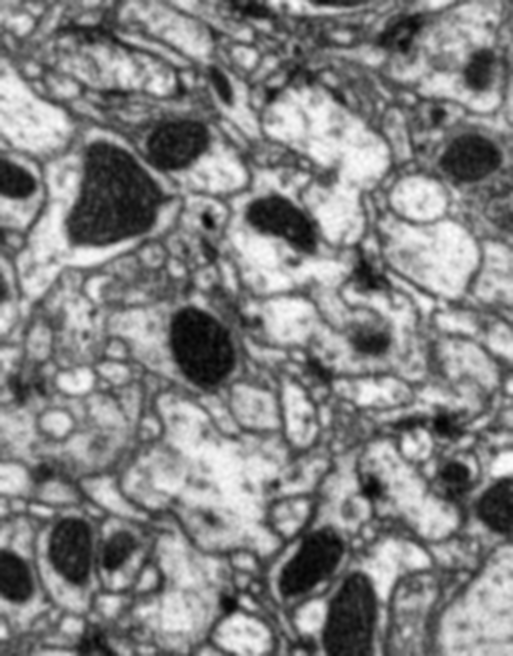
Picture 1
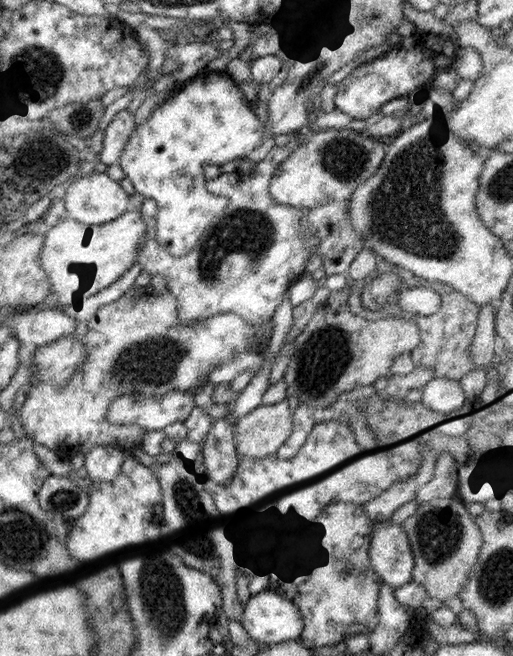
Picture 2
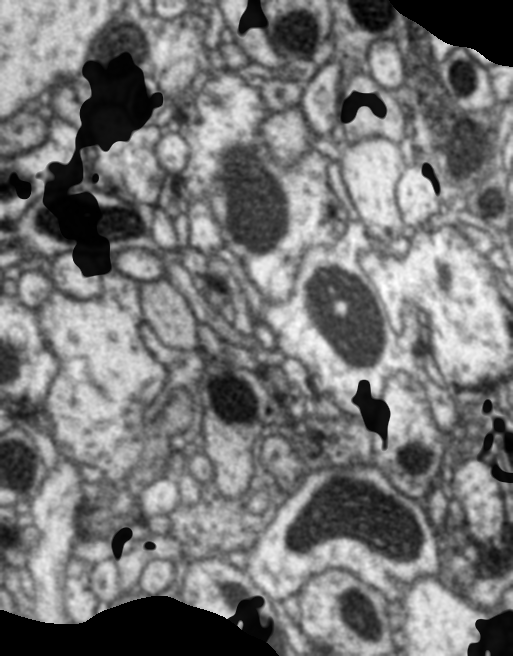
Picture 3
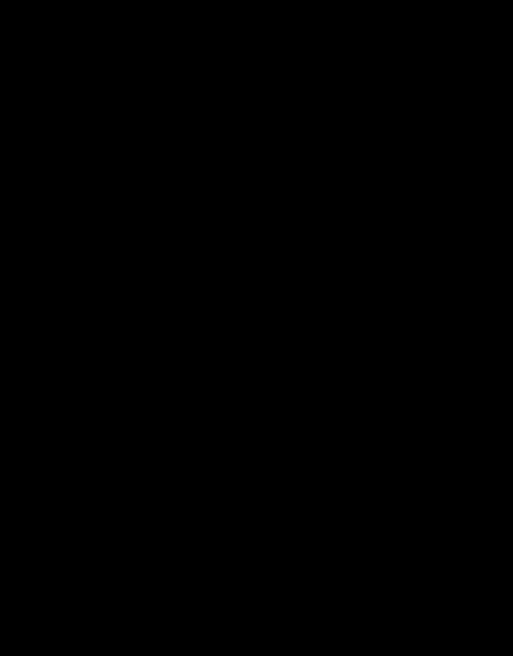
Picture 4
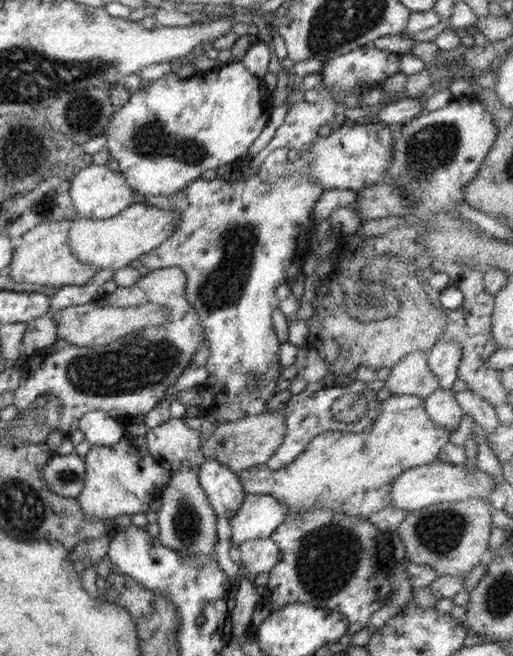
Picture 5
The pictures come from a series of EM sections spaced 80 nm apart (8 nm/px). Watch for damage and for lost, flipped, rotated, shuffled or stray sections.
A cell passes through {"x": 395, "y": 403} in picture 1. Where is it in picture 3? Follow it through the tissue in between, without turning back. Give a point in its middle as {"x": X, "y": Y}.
{"x": 204, "y": 234}

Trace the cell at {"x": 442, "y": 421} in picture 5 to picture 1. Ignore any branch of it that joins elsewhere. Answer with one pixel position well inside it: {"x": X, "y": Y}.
{"x": 78, "y": 381}

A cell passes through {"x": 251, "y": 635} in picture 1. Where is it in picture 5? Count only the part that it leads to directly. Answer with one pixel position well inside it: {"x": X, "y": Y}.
{"x": 294, "y": 632}

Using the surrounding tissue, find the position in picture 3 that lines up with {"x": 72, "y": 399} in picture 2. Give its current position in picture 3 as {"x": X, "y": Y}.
{"x": 236, "y": 129}

